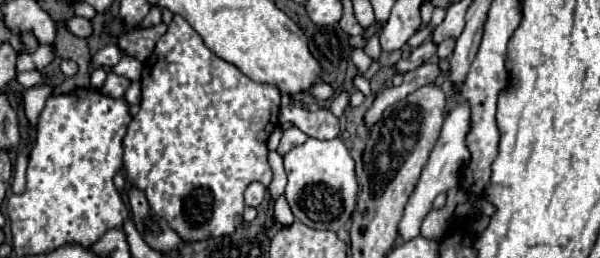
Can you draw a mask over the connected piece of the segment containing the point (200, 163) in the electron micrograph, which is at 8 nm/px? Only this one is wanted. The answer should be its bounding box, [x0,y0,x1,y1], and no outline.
[124,16,280,242]

